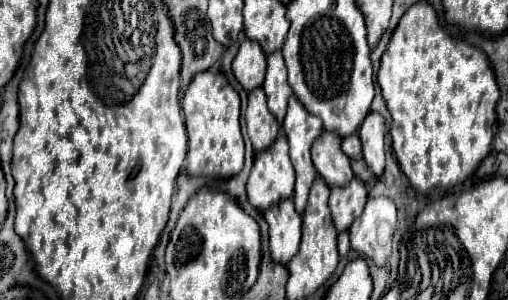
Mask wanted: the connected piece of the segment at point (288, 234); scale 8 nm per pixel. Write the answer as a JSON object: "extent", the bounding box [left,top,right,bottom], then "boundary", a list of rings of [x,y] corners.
{"extent":[263,200,301,264],"boundary":[[[283,200],[263,212],[269,224],[269,250],[277,264],[285,264],[297,254],[301,242],[301,216],[291,200]]]}

